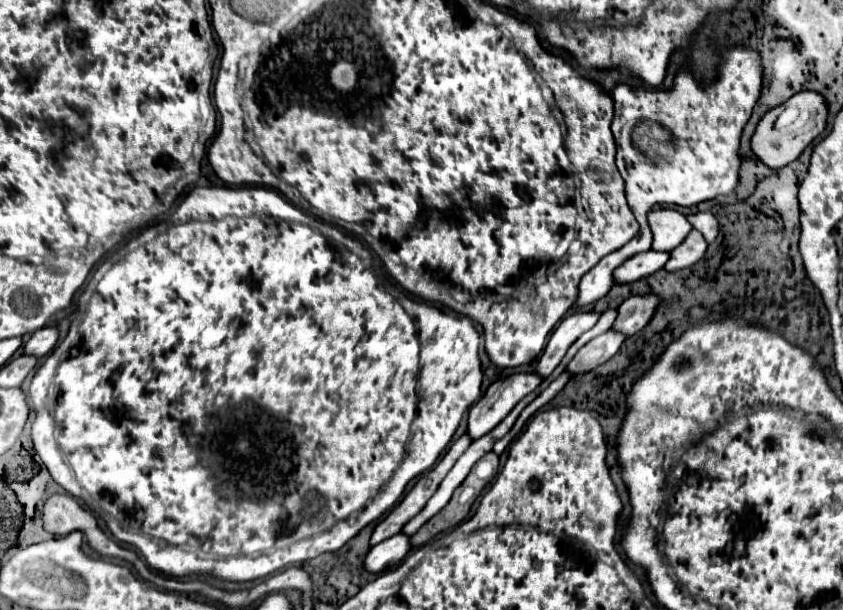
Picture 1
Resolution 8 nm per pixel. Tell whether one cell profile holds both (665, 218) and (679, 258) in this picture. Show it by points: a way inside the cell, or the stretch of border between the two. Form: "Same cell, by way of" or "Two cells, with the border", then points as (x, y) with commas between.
Two cells, with the border (670, 252), (678, 247), (694, 230)

